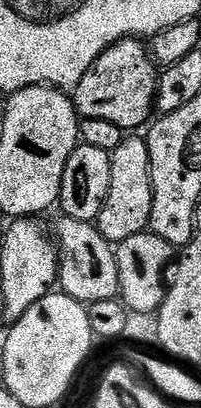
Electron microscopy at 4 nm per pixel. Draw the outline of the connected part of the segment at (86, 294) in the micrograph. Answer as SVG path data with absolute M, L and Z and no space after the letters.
M65 217L59 220L54 231L52 227L52 235L58 248L58 283L61 290L85 305L119 298L115 248L98 232L94 223Z

